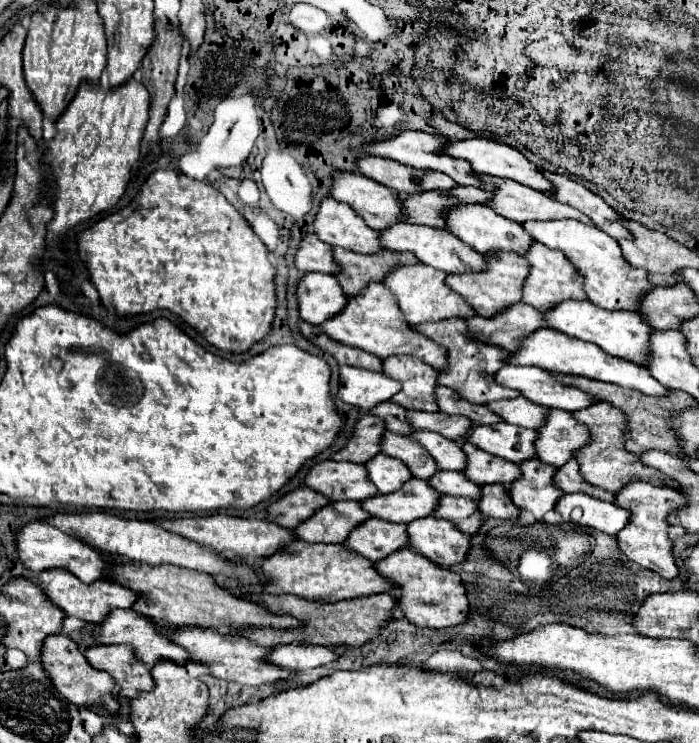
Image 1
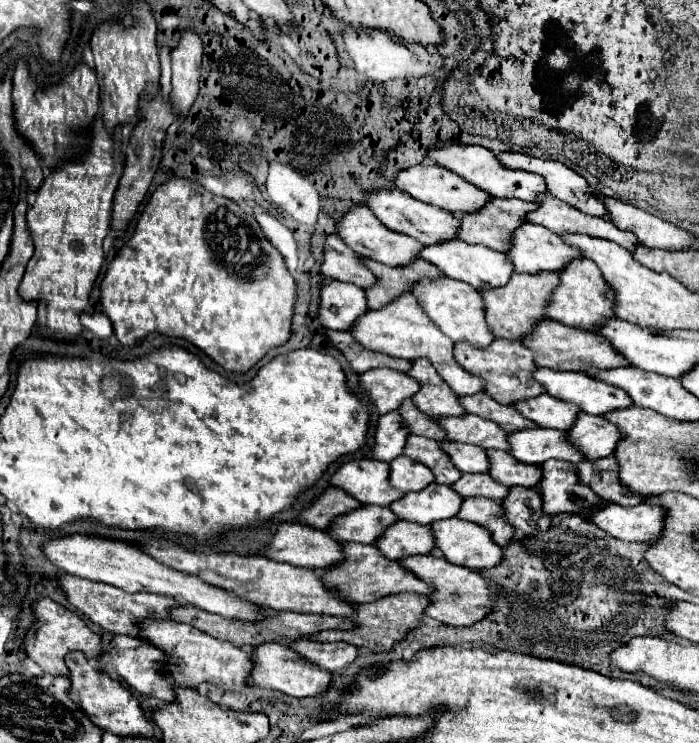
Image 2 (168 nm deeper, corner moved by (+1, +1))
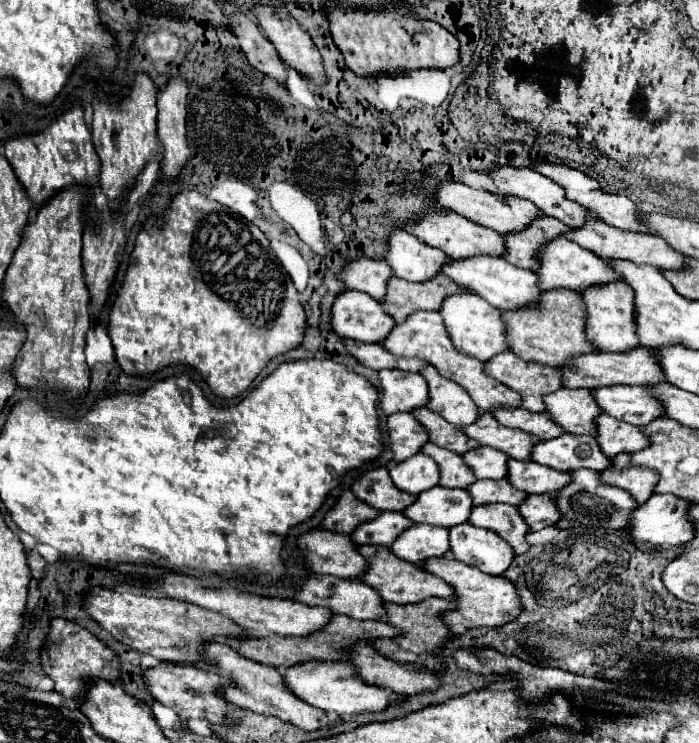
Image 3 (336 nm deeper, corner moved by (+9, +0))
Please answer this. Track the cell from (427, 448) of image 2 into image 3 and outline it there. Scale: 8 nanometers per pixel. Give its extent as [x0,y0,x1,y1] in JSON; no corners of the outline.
[421,443,475,489]

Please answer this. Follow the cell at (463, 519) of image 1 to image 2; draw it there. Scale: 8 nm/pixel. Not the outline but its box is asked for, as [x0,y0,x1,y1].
[459,498,515,546]

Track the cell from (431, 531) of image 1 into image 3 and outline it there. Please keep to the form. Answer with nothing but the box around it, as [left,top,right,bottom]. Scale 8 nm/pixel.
[449,523,513,575]

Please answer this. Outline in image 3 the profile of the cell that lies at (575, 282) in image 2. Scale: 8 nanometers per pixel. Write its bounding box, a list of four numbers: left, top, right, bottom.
[579,281,639,351]

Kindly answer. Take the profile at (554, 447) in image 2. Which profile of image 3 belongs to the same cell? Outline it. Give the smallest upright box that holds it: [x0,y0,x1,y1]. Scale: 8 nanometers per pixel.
[531,433,611,471]

